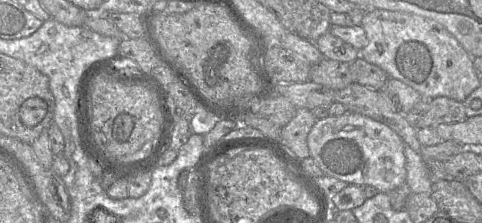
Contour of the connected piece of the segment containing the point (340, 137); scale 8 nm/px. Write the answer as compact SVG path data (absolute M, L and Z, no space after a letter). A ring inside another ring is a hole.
M350 112L316 120L307 137L310 157L325 176L344 181L348 185L372 186L380 193L389 193L406 183L405 143L389 126L368 116Z

